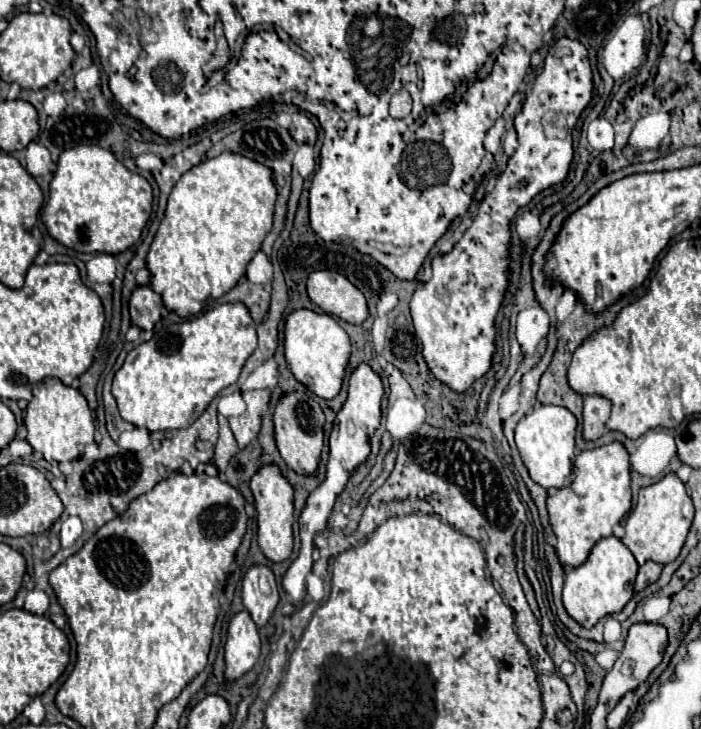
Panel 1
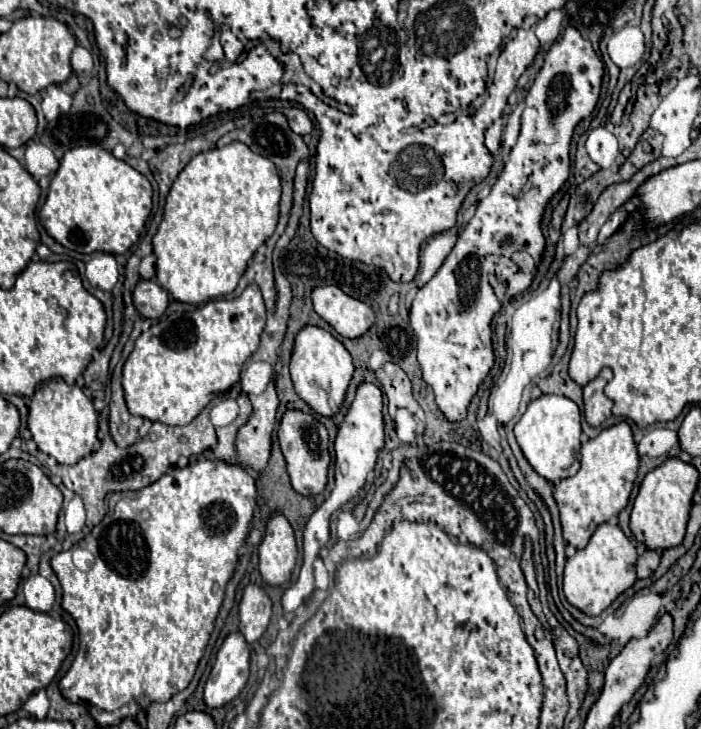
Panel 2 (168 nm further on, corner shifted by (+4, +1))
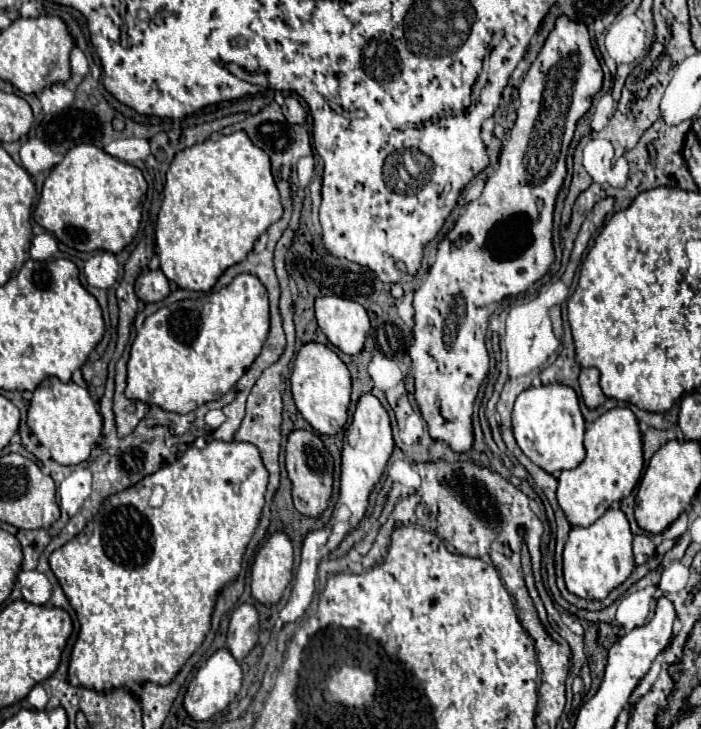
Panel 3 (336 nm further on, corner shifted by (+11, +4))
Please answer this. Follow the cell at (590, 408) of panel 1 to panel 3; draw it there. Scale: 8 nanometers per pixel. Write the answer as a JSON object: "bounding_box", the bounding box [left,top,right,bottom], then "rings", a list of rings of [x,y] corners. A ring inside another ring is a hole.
{"bounding_box":[579,368,607,410],"rings":[[[583,368],[579,374],[579,384],[581,384],[583,402],[589,410],[599,408],[607,400],[599,388],[599,370],[597,368]]]}

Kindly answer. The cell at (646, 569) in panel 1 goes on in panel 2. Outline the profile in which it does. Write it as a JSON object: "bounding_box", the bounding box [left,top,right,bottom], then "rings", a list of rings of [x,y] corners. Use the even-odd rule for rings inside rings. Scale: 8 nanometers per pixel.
{"bounding_box":[636,549,660,579],"rings":[[[652,549],[642,551],[640,557],[638,557],[638,563],[636,563],[638,579],[650,577],[650,575],[656,571],[658,565],[660,565],[660,551],[652,551]]]}

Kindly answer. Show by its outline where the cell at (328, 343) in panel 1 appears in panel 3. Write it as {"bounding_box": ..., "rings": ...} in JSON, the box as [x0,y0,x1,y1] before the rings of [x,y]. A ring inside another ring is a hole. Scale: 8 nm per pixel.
{"bounding_box":[291,342,351,434],"rings":[[[307,342],[301,346],[291,370],[291,394],[297,410],[319,434],[337,434],[343,430],[351,396],[351,376],[343,360],[331,348],[319,342]]]}

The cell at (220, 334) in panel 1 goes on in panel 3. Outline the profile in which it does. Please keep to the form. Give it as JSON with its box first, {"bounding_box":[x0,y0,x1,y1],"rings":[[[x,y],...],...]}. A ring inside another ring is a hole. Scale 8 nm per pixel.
{"bounding_box":[125,274,267,414],"rings":[[[251,274],[235,276],[229,286],[217,292],[163,306],[145,318],[135,336],[127,362],[125,396],[177,414],[219,400],[259,356],[267,332],[267,290]]]}

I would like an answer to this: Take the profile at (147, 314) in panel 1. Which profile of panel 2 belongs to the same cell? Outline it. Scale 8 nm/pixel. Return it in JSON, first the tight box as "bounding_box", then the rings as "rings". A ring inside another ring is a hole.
{"bounding_box":[132,279,168,319],"rings":[[[142,279],[136,285],[132,299],[134,299],[134,307],[138,309],[138,313],[148,319],[160,317],[168,307],[168,291],[160,287],[154,279],[148,279],[148,281]]]}

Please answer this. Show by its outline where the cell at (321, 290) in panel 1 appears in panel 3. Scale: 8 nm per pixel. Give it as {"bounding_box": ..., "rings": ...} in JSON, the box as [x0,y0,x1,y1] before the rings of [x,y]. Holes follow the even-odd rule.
{"bounding_box":[315,296,369,354],"rings":[[[319,296],[315,300],[315,316],[333,346],[345,354],[359,354],[363,350],[369,314],[361,304],[337,296]]]}

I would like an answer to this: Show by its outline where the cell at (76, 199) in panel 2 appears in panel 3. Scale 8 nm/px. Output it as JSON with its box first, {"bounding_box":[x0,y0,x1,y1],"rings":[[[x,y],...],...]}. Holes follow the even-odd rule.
{"bounding_box":[33,144,147,254],"rings":[[[79,144],[67,150],[63,160],[47,176],[39,204],[33,212],[33,220],[69,248],[75,248],[79,252],[107,250],[117,254],[135,238],[139,230],[141,198],[145,196],[145,192],[147,192],[147,182],[139,168],[109,156],[105,150],[93,144]]]}

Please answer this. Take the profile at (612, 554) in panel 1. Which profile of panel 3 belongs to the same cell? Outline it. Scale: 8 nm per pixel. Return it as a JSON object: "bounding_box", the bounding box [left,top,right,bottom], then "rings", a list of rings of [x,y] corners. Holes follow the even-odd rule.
{"bounding_box":[563,506,635,600],"rings":[[[611,506],[597,522],[587,528],[573,528],[563,550],[563,578],[571,594],[585,600],[603,600],[607,594],[623,584],[635,568],[631,552],[633,534],[625,514]]]}

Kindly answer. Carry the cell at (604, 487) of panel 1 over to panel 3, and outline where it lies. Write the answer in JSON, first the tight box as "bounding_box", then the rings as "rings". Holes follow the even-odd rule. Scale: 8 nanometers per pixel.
{"bounding_box":[557,408,643,526],"rings":[[[615,408],[605,412],[603,416],[599,416],[593,424],[587,426],[585,430],[585,460],[571,470],[563,470],[559,480],[557,480],[557,500],[559,506],[563,508],[567,522],[571,526],[591,526],[605,510],[609,510],[613,504],[621,502],[625,496],[631,494],[631,490],[635,488],[641,470],[643,470],[643,444],[641,444],[641,432],[639,432],[639,424],[635,414],[627,408]]]}

